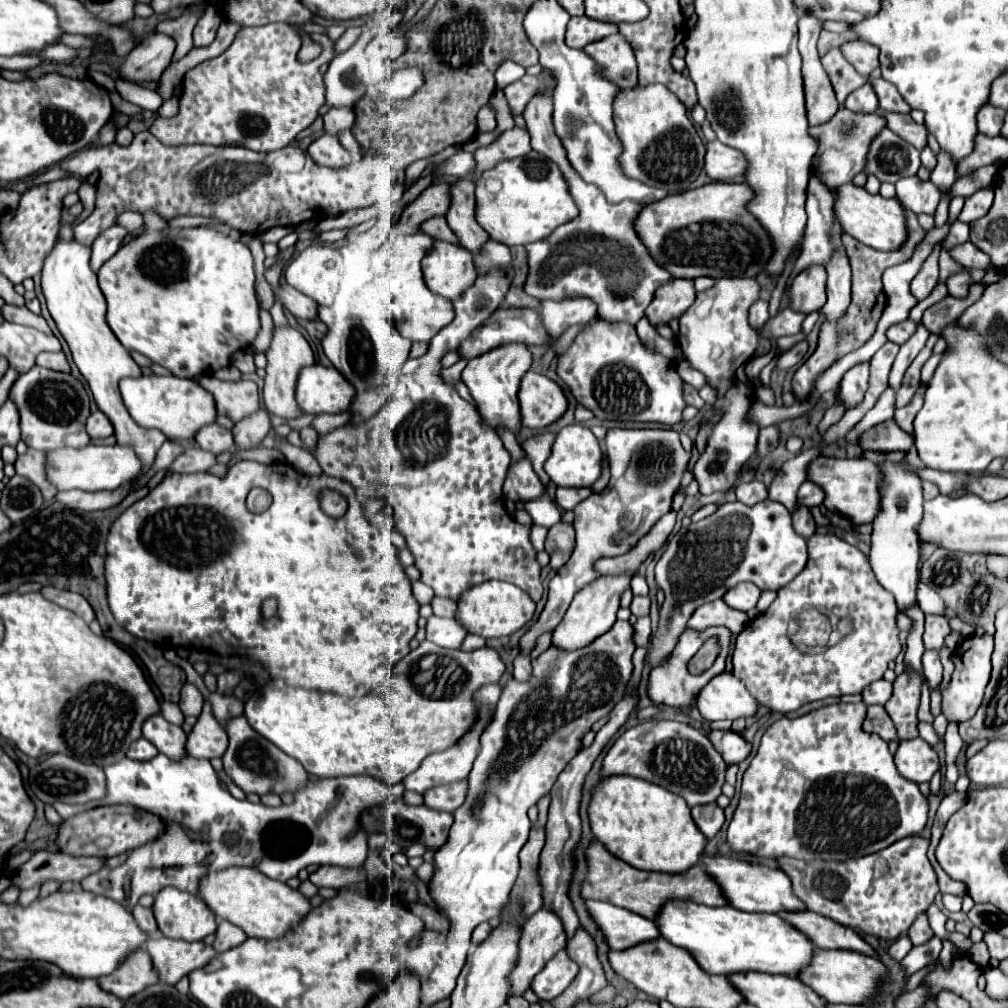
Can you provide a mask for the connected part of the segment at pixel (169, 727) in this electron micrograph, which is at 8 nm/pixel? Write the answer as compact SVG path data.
M162 715L146 719L142 725L142 737L170 759L182 759L186 755L186 733L182 727L168 723Z

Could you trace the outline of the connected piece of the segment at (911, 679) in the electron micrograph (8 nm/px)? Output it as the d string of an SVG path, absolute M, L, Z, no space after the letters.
M906 669L900 677L894 681L894 695L884 705L890 719L896 725L896 731L900 739L914 739L918 737L918 719L916 711L920 705L920 687L924 683L924 677L920 673L914 673Z

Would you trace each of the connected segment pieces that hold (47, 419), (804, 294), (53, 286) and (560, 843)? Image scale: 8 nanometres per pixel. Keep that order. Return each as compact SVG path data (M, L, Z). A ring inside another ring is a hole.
M32 367L18 375L8 399L18 407L22 441L38 451L52 451L58 447L86 447L90 437L86 435L86 419L90 415L90 399L82 383L70 373L58 373L44 367Z
M810 265L792 281L790 307L808 315L822 309L822 303L826 303L826 267Z
M58 241L52 253L46 257L46 263L42 269L42 293L46 297L46 305L52 319L56 321L62 337L70 345L74 363L78 365L82 377L90 385L90 391L98 409L114 425L116 445L132 447L138 459L142 461L140 475L148 473L148 469L154 465L156 451L166 441L166 437L160 431L150 431L140 427L128 415L128 409L120 397L120 389L118 389L120 379L140 377L142 371L130 357L130 351L118 341L118 337L112 333L112 329L106 323L106 301L98 287L96 273L90 269L90 247L82 247L76 241L72 243Z
M632 693L632 695L626 695L622 699L622 703L618 703L614 707L614 711L610 713L610 721L596 733L596 739L594 743L588 747L588 749L582 749L568 765L566 769L562 771L562 775L558 777L558 781L554 783L552 791L550 791L550 797L552 797L552 803L550 803L550 809L548 809L548 823L546 823L546 845L540 853L540 863L538 863L538 879L540 879L540 887L542 887L542 899L544 899L544 909L560 915L562 919L562 925L564 925L564 931L566 931L566 937L572 939L576 929L578 929L578 917L574 913L574 907L568 899L568 883L570 883L570 877L572 877L572 871L574 871L574 847L580 839L580 817L578 817L578 805L580 805L580 789L582 789L582 783L584 783L584 777L586 773L590 771L592 763L596 761L596 757L600 755L600 751L606 747L606 743L610 741L610 737L620 729L620 725L630 717L634 705L638 701L638 695Z

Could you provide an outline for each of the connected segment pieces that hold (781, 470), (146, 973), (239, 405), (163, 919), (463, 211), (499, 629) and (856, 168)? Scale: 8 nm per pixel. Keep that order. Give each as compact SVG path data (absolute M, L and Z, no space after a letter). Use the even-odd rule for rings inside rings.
M808 449L808 451L800 451L796 457L784 461L776 471L774 481L768 487L768 495L776 501L782 501L790 509L790 513L794 513L798 487L804 483L802 473L806 471L806 465L820 455L822 455L820 449Z
M146 949L132 951L118 967L114 973L98 977L96 979L100 989L114 993L118 999L128 999L130 995L142 991L142 987L148 987L150 983L158 983L156 971L150 963L150 955Z
M200 377L200 385L214 395L218 415L226 415L234 423L260 409L258 387L254 381L220 381L216 377Z
M166 887L154 901L154 917L162 935L184 941L202 941L216 931L214 913L196 897Z
M464 179L452 187L454 187L454 203L446 213L448 227L458 237L460 247L468 249L472 255L480 255L490 235L482 227L478 227L478 221L474 217L474 207L476 207L474 183Z
M486 581L478 587L472 587L466 595L462 595L462 599L458 601L456 619L468 633L490 639L516 633L532 619L532 615L534 615L534 601L528 597L526 591L506 581Z
M846 107L840 109L828 123L810 127L810 135L820 139L818 155L814 159L814 173L828 187L850 183L856 173L864 171L870 143L880 135L882 129L886 129L886 119L882 113L854 113Z

